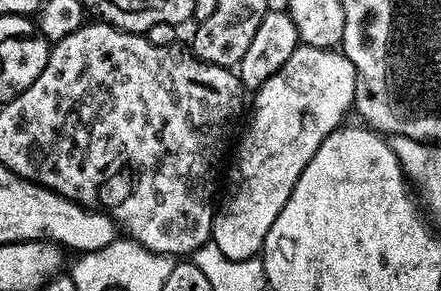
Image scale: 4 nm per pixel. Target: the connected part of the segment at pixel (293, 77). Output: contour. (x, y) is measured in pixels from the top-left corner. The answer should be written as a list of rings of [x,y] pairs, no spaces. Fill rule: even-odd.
[[[298,44],[291,59],[256,90],[249,126],[241,142],[240,137],[236,142],[225,194],[220,194],[213,214],[211,244],[219,247],[227,259],[251,259],[264,250],[267,231],[291,199],[303,167],[311,163],[319,143],[342,128],[341,120],[351,113],[356,82],[357,72],[344,52]]]

